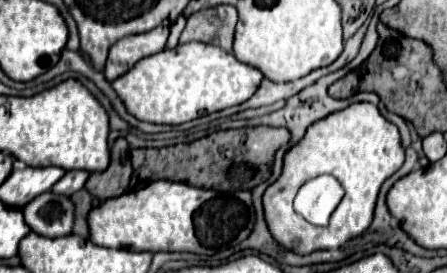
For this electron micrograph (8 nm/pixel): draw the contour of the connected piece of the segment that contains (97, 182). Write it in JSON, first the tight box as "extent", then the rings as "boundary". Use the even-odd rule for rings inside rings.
{"extent":[86,137,132,199],"boundary":[[[124,137],[116,139],[110,149],[110,165],[102,173],[92,173],[86,189],[96,199],[110,199],[120,193],[126,193],[130,187],[132,163],[130,163],[130,145]]]}

